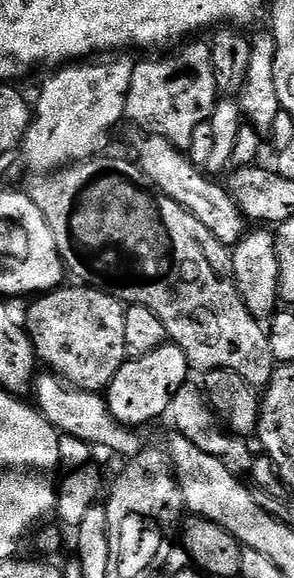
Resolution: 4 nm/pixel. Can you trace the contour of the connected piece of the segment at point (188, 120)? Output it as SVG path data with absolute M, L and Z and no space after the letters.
M188 41L183 44L179 49L173 50L171 53L164 53L161 59L144 59L141 63L137 62L132 68L132 77L130 85L130 93L126 97L126 113L124 114L125 120L130 124L133 123L136 127L141 127L139 130L146 135L157 135L166 141L170 141L173 145L181 149L188 149L188 146L196 139L196 130L200 126L207 124L212 118L214 109L218 102L218 88L216 86L216 78L214 77L214 65L212 64L212 49L207 42L192 43L196 41Z

